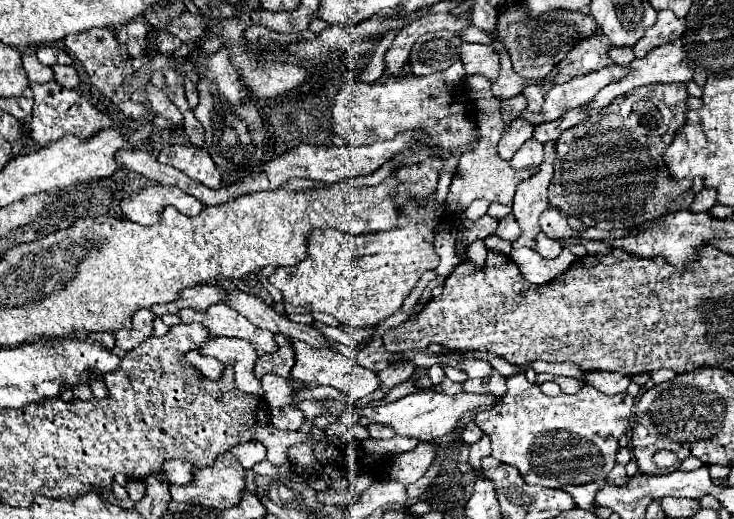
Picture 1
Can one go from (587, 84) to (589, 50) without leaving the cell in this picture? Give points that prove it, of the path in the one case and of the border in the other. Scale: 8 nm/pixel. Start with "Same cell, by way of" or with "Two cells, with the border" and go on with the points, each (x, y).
Two cells, with the border (550, 85), (563, 85), (568, 81), (572, 81), (572, 79), (579, 78), (579, 76), (605, 69), (614, 64)

